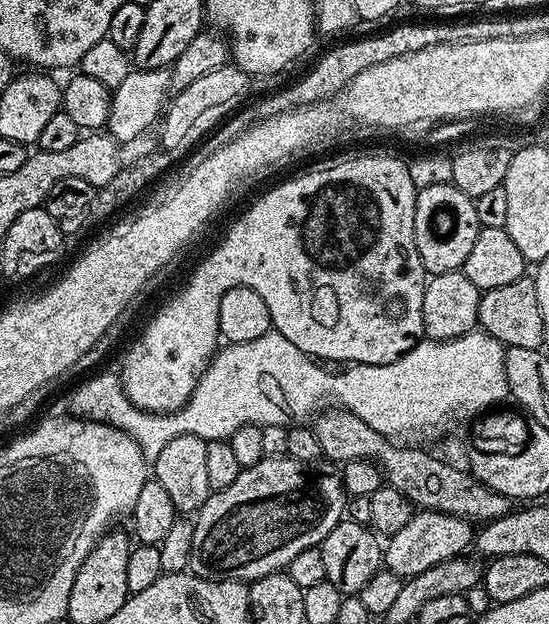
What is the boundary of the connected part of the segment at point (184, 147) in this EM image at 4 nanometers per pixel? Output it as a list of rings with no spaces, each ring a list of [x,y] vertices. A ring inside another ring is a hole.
[[[232,63],[211,70],[211,74],[203,74],[203,78],[195,78],[195,82],[191,82],[191,86],[187,86],[183,91],[176,93],[168,101],[163,112],[163,123],[160,125],[160,128],[162,127],[160,147],[180,154],[192,153],[202,141],[197,136],[185,136],[185,134],[193,128],[193,124],[199,118],[203,118],[205,112],[213,112],[214,121],[215,118],[224,121],[246,99],[244,96],[247,96],[249,92],[249,81],[249,73],[244,72]]]

